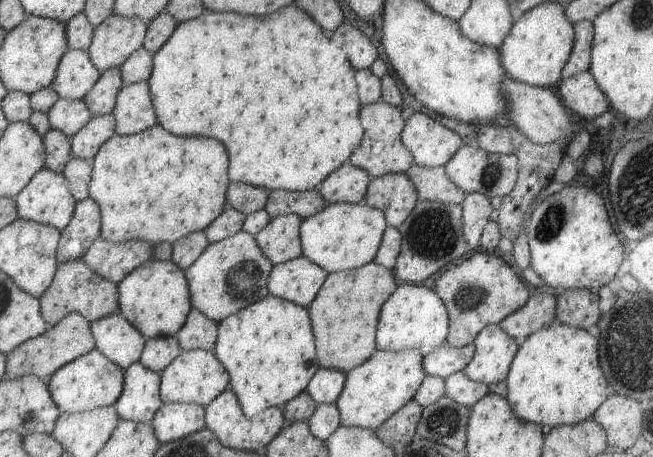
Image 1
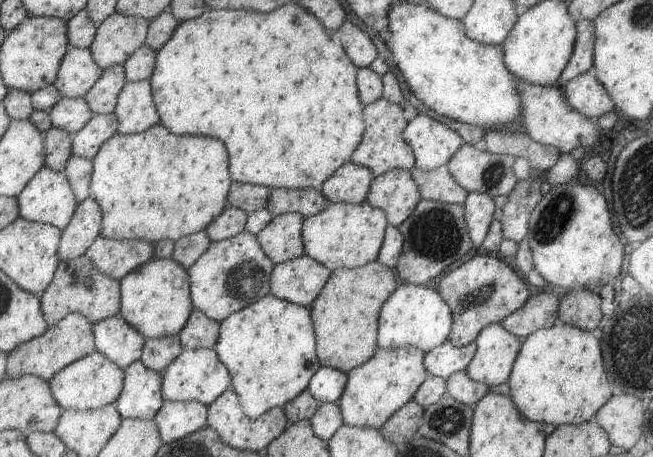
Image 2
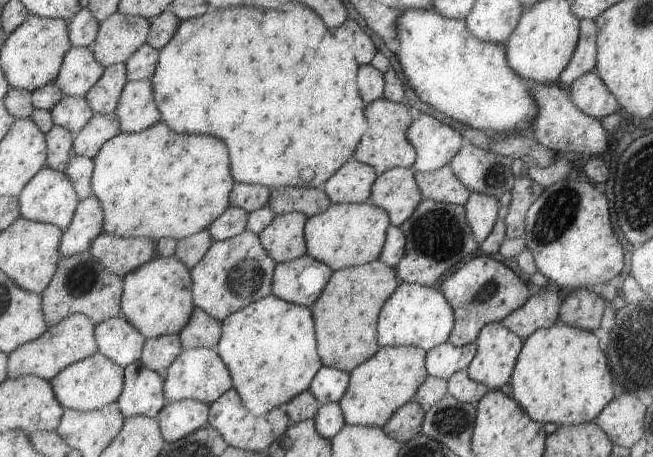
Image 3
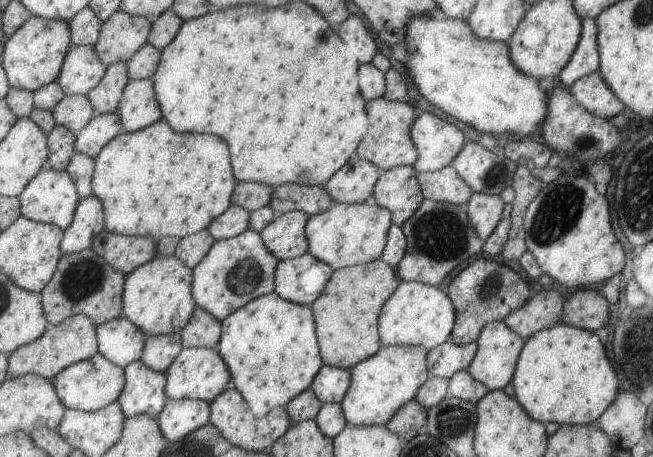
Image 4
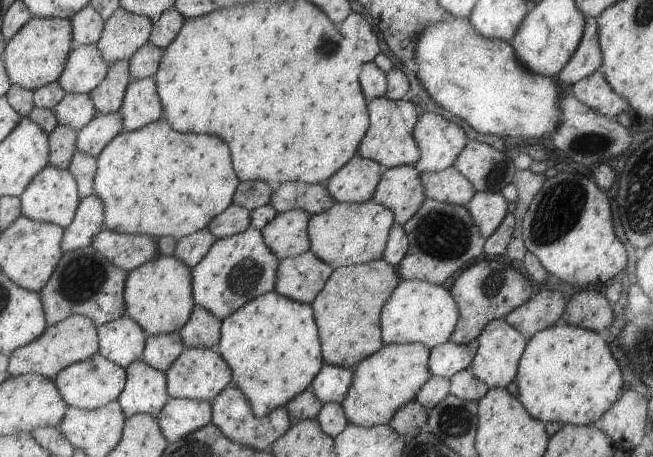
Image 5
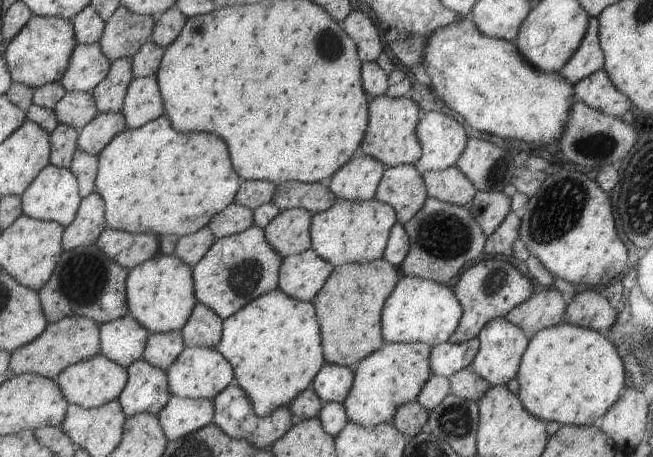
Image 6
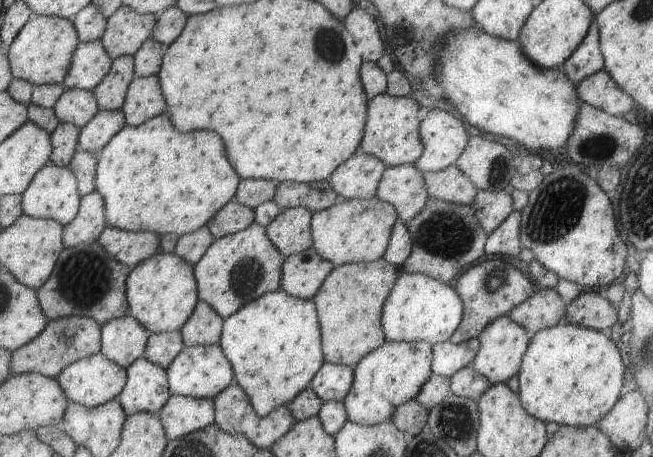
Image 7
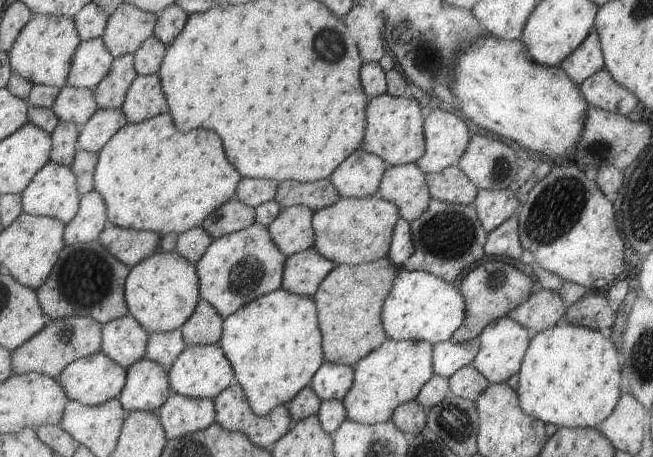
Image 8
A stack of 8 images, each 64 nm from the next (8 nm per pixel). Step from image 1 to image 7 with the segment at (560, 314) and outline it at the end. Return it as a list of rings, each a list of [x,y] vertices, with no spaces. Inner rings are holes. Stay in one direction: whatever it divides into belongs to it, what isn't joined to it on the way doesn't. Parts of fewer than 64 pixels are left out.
[[[580,291],[576,298],[567,302],[564,322],[595,331],[611,328],[616,322],[616,309],[605,298],[602,298],[597,292]]]

